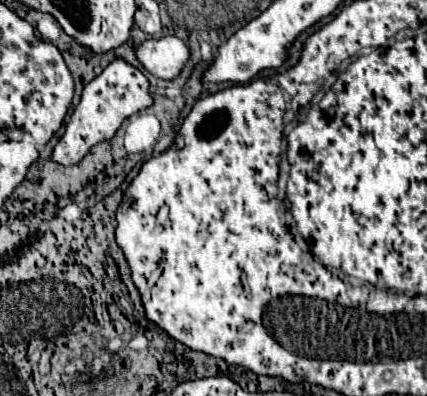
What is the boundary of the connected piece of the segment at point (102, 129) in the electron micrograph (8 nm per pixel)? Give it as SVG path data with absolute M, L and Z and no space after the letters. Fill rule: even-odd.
M115 59L111 65L107 65L103 69L101 75L97 75L93 81L89 81L83 89L81 101L75 107L67 127L65 127L65 135L59 139L55 151L53 151L53 159L57 163L65 163L65 165L75 165L83 159L83 155L97 143L113 139L113 135L117 133L117 129L121 127L121 123L141 111L153 105L153 95L149 91L149 81L147 77L133 65L129 65L123 59Z

